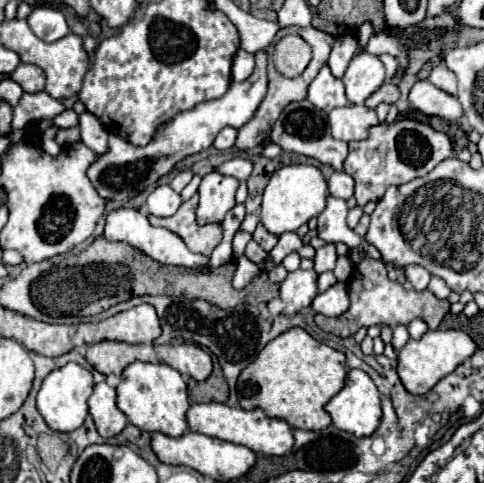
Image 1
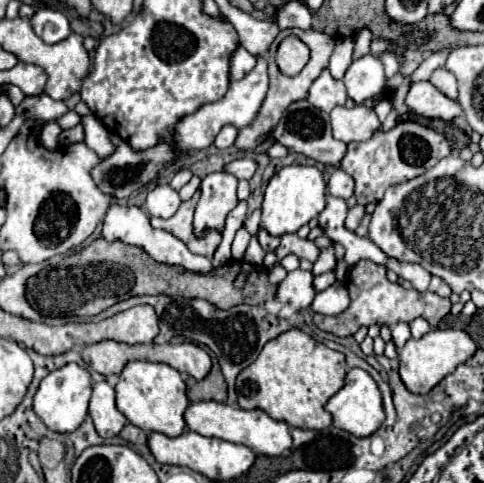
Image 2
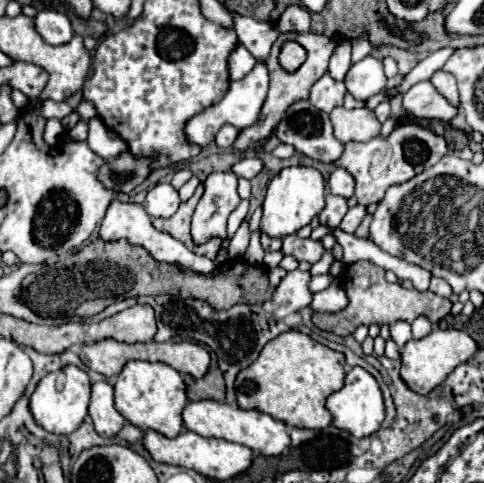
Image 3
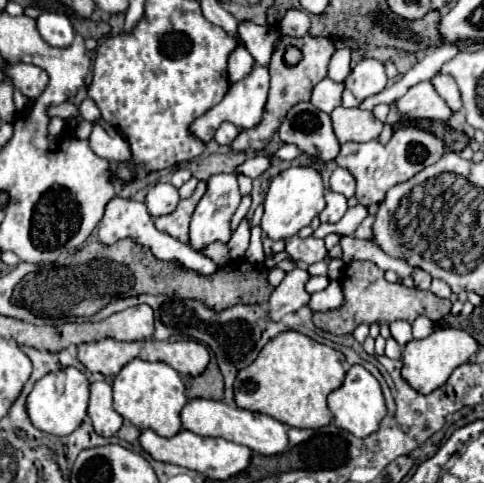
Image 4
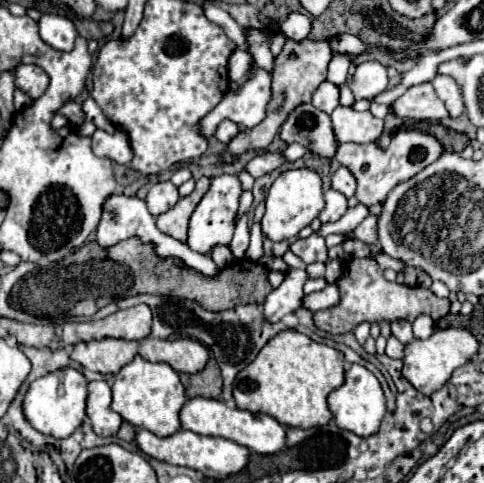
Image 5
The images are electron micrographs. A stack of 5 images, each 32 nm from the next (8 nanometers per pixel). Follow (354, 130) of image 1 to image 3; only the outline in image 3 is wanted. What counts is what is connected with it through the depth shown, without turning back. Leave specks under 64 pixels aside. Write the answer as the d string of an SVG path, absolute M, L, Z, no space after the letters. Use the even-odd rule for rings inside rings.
M360 106L360 108L334 108L330 112L330 120L332 120L332 126L334 126L334 136L340 140L340 142L364 142L364 140L370 140L372 136L380 134L380 122L376 118L376 114L366 108L366 106Z

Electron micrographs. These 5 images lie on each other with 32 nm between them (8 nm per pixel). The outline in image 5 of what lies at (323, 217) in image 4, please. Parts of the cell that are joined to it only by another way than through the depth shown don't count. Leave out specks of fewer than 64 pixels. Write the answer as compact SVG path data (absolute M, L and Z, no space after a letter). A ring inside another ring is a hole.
M326 190L324 192L324 200L326 200L326 208L318 216L322 222L336 222L348 210L346 196L340 194L340 192L336 192L336 190Z

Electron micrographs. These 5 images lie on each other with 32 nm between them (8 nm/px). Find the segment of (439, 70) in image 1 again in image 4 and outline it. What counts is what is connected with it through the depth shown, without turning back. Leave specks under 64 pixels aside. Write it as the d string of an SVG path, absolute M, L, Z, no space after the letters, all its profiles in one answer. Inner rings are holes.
M438 72L434 78L432 78L432 84L436 88L436 92L446 100L446 104L458 112L462 108L462 102L460 102L460 92L458 92L458 86L456 86L456 80L450 76L450 74L442 74Z

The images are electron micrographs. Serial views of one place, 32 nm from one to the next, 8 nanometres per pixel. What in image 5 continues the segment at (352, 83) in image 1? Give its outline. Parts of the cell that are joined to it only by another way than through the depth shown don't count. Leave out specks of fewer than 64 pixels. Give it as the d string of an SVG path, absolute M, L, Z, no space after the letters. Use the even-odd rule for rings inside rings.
M368 60L356 66L354 76L346 82L348 88L352 90L356 100L362 98L374 98L376 94L384 92L388 86L388 76L386 76L386 68L376 62L376 60Z

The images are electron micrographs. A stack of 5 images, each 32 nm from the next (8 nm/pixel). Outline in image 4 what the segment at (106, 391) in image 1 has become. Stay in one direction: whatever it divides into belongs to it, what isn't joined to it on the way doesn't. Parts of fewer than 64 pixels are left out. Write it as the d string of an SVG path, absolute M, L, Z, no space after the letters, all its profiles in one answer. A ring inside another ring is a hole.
M108 382L90 384L88 416L92 418L94 430L100 436L114 436L120 430L124 418L112 406L112 386Z

